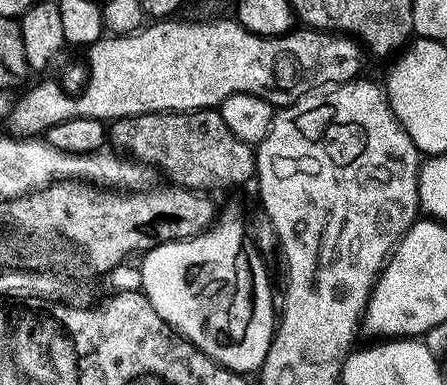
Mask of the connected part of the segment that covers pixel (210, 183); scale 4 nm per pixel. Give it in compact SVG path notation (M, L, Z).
M199 108L196 112L150 112L126 116L110 121L109 144L116 153L144 166L164 172L168 181L188 190L211 190L207 188L231 188L234 184L247 184L256 179L255 148L247 144L229 126L225 126L222 111L214 108Z

